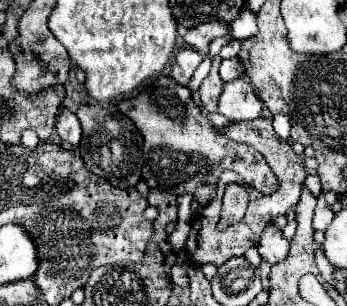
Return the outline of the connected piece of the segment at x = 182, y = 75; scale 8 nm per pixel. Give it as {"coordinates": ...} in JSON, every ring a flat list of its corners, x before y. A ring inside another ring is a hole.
{"coordinates":[[183,49,183,51,179,51,179,53,175,55,173,63,171,63,171,77,173,77,179,85,187,87,187,85,189,85,189,79,193,77,193,71,199,67,201,61,203,61,203,57,201,57,197,51,193,51,193,49]]}

